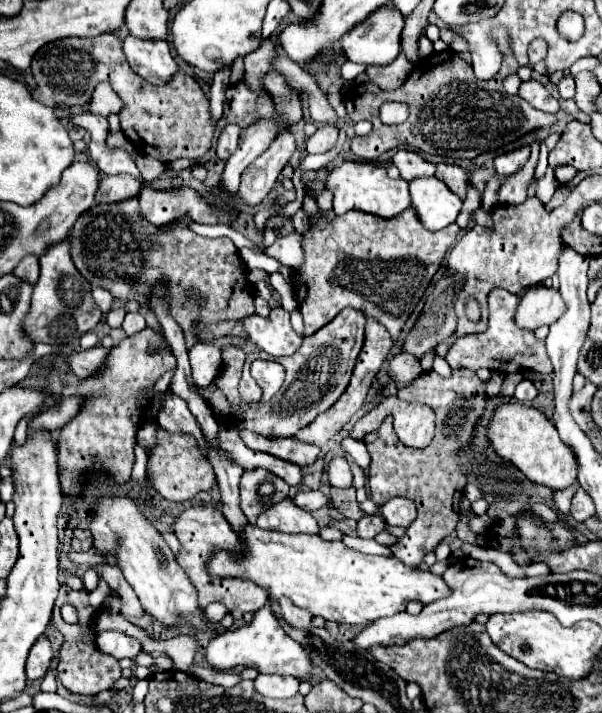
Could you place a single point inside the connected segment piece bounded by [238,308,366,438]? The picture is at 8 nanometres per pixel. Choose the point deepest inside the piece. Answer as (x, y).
(318, 372)

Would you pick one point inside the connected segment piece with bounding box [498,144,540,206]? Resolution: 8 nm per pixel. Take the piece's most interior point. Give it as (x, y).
(513, 191)

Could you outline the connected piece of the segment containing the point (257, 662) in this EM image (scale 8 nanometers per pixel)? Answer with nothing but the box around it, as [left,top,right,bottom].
[204,604,312,678]

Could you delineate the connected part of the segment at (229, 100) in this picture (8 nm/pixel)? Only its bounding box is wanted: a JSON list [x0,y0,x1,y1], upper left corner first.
[218,38,276,128]

